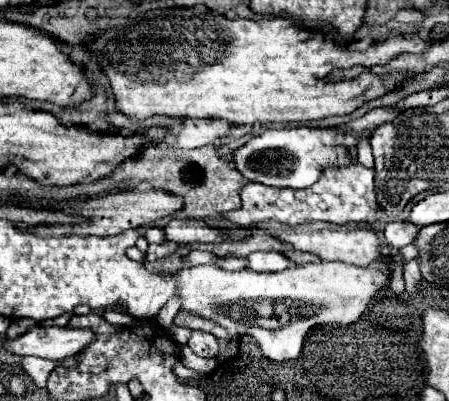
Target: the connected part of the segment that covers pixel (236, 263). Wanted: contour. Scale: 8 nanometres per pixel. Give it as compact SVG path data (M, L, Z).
M225 256L225 258L217 258L215 264L217 264L219 268L223 268L223 270L243 270L243 268L247 268L247 258Z

